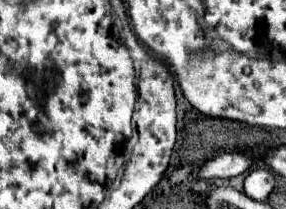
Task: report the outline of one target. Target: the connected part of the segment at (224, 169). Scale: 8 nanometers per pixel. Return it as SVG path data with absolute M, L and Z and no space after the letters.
M217 154L215 158L207 160L201 170L199 178L211 180L211 178L233 178L243 174L247 168L251 168L253 160L245 154Z

